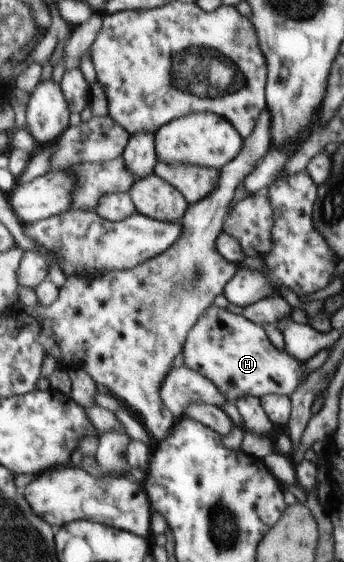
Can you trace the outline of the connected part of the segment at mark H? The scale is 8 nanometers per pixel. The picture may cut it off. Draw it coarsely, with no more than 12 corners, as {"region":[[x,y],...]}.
{"region":[[216,305],[186,365],[240,398],[292,396],[305,362],[264,326]]}

